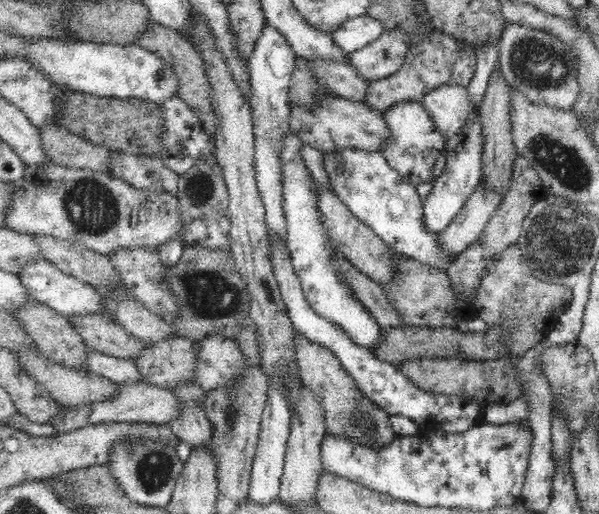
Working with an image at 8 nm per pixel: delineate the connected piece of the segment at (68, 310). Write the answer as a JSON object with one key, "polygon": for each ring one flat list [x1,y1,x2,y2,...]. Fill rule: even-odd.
{"polygon":[[43,257,41,260,30,264,24,269,24,271,19,274,19,278,33,299,37,302,47,304,48,307,51,307,51,309,64,317,73,318,74,316,81,315,107,315,104,312,104,305,101,304,102,295,100,295,93,286,66,275]]}

